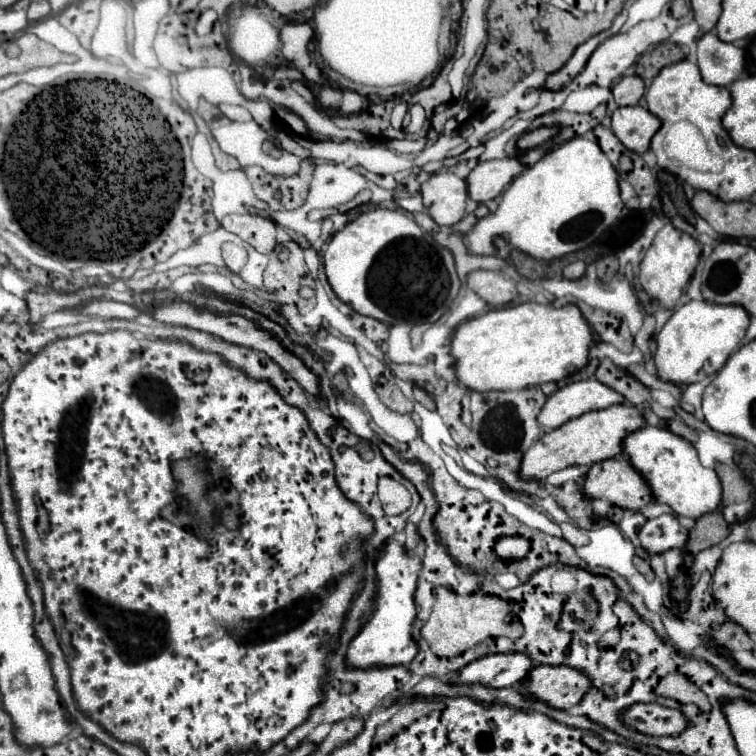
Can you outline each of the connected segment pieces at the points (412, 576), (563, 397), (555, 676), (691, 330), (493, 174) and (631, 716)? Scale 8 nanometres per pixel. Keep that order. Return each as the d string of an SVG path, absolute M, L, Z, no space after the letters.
M386 539L380 557L374 563L376 569L376 599L370 619L362 625L362 631L348 643L346 665L350 669L370 669L370 667L392 667L408 665L416 657L416 643L412 639L412 621L416 617L414 591L416 579L422 569L420 557L406 553L404 547L394 539Z
M598 379L574 381L548 397L542 411L538 413L538 423L550 431L574 417L580 417L586 411L606 409L616 403L624 403L624 397L614 389L602 385Z
M534 665L526 677L526 681L520 685L520 693L524 697L532 697L538 701L544 701L548 707L554 709L570 709L580 703L584 693L590 687L590 679L586 675L580 675L580 671L572 667L550 667L550 665Z
M690 301L678 307L662 331L656 335L654 363L658 377L680 387L704 381L720 371L726 359L738 349L750 317L742 307L720 307L708 301Z
M516 157L478 163L466 177L468 197L476 203L486 203L498 197L504 191L504 187L522 171L524 171L524 165Z
M634 703L622 713L622 723L638 733L660 737L680 735L686 729L686 717L680 709L668 709L658 703Z

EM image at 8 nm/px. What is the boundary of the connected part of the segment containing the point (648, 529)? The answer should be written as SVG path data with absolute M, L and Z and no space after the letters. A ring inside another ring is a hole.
M660 515L642 525L638 539L650 555L658 555L674 547L684 547L688 541L688 531L680 527L674 515Z

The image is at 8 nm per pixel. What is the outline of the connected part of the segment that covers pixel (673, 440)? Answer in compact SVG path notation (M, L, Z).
M642 427L624 437L622 449L628 453L632 467L648 483L654 503L668 505L676 515L698 519L704 513L716 511L722 499L720 479L714 469L700 465L694 445L662 427Z

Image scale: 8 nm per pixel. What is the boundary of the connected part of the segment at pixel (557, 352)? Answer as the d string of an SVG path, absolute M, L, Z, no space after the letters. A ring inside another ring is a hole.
M520 303L520 305L510 305L510 307L502 307L502 309L494 309L488 311L484 315L466 319L464 323L460 323L456 327L456 333L452 337L450 343L450 355L454 357L454 369L456 369L456 379L466 385L472 391L508 391L508 389L524 389L524 387L534 387L540 383L548 383L548 381L560 381L572 373L576 373L578 369L586 367L588 363L588 349L594 343L592 339L592 331L588 331L588 323L584 323L584 317L580 315L580 309L576 305L566 305L566 307L552 307L552 305L538 305L538 303Z

